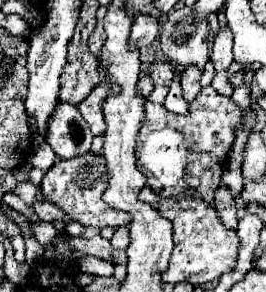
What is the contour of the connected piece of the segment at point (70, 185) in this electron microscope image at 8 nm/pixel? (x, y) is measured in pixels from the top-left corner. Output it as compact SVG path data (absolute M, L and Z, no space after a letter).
M88 152L88 154L76 156L72 160L60 160L56 166L52 166L52 170L46 172L40 188L42 188L42 194L46 200L60 206L72 220L80 222L82 226L94 226L94 228L114 226L114 228L120 228L120 226L130 224L128 212L114 210L102 200L102 194L108 188L108 182L106 182L104 158L100 154Z

